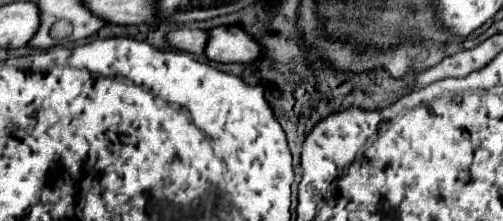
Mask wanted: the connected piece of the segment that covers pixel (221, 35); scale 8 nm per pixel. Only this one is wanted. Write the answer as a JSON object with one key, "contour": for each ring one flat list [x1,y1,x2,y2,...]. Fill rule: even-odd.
{"contour":[[214,27,208,29,204,55,218,63,250,63,258,55,258,45,240,27]]}

